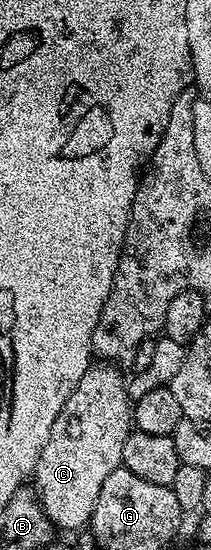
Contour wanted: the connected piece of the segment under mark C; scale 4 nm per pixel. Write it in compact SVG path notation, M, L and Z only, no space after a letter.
M110 363L100 364L100 368L99 365L93 366L86 372L69 394L65 406L61 406L57 422L53 422L53 430L49 430L49 442L45 442L33 473L39 501L56 529L90 525L97 494L101 494L105 478L109 478L109 474L122 465L125 438L133 430L133 400L127 394L125 376Z

